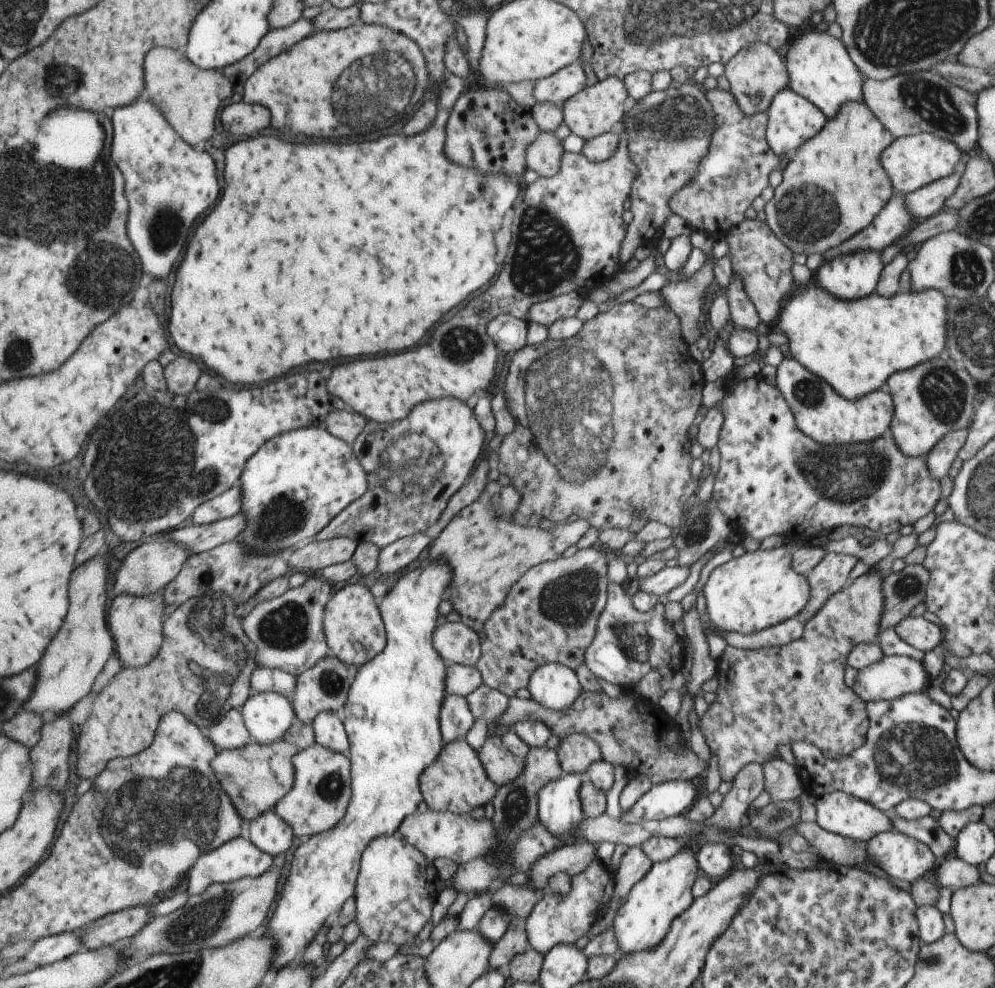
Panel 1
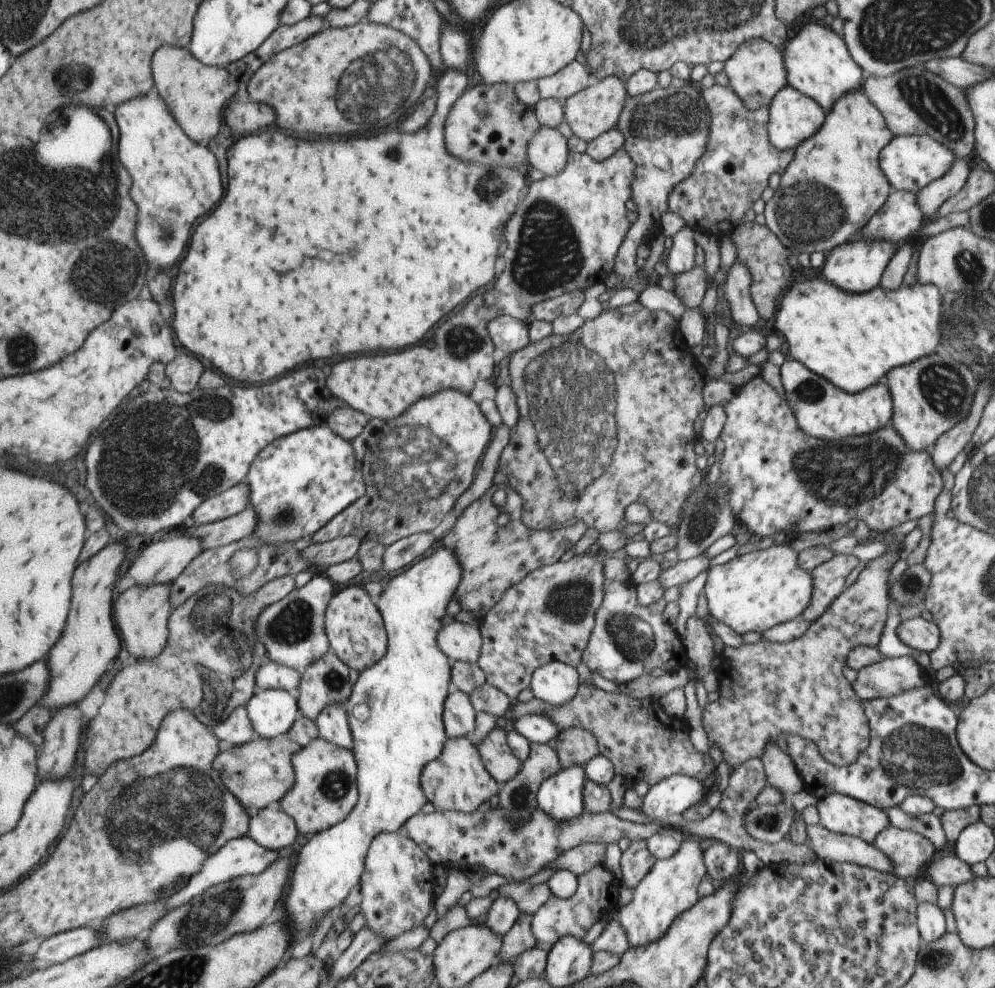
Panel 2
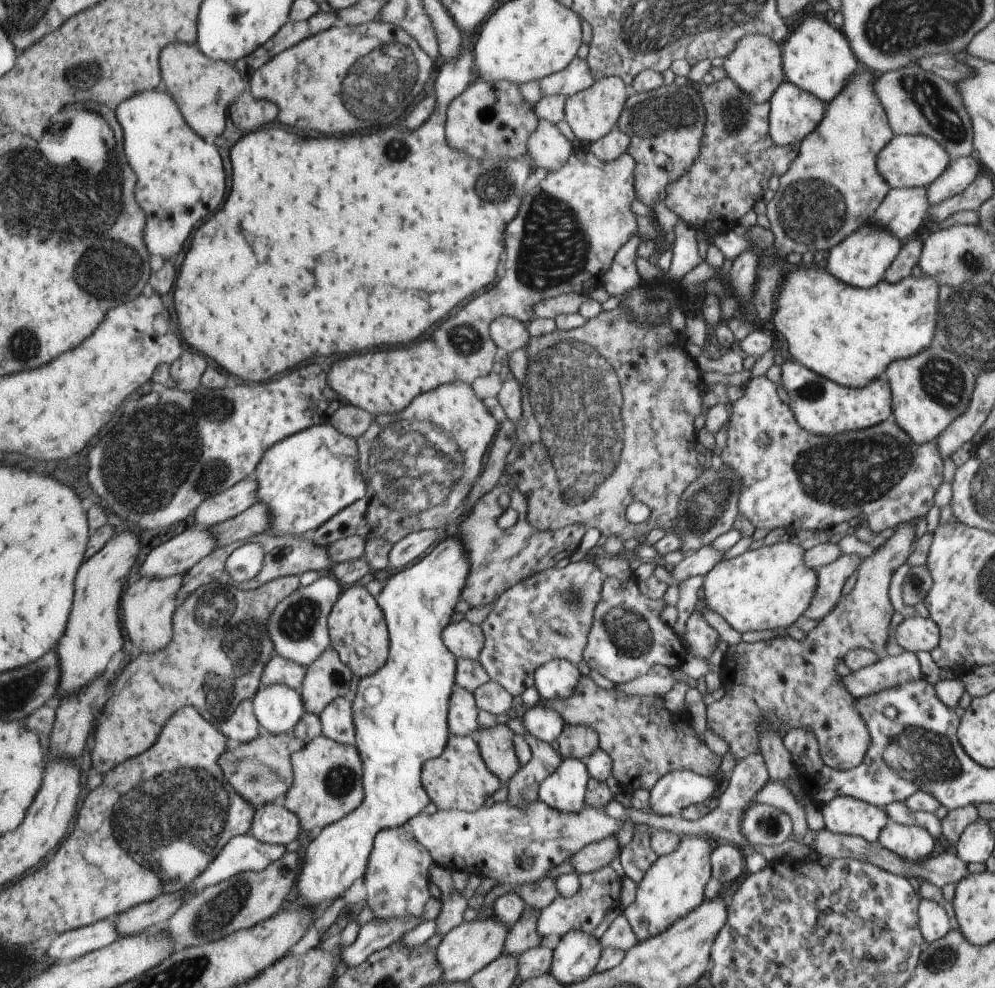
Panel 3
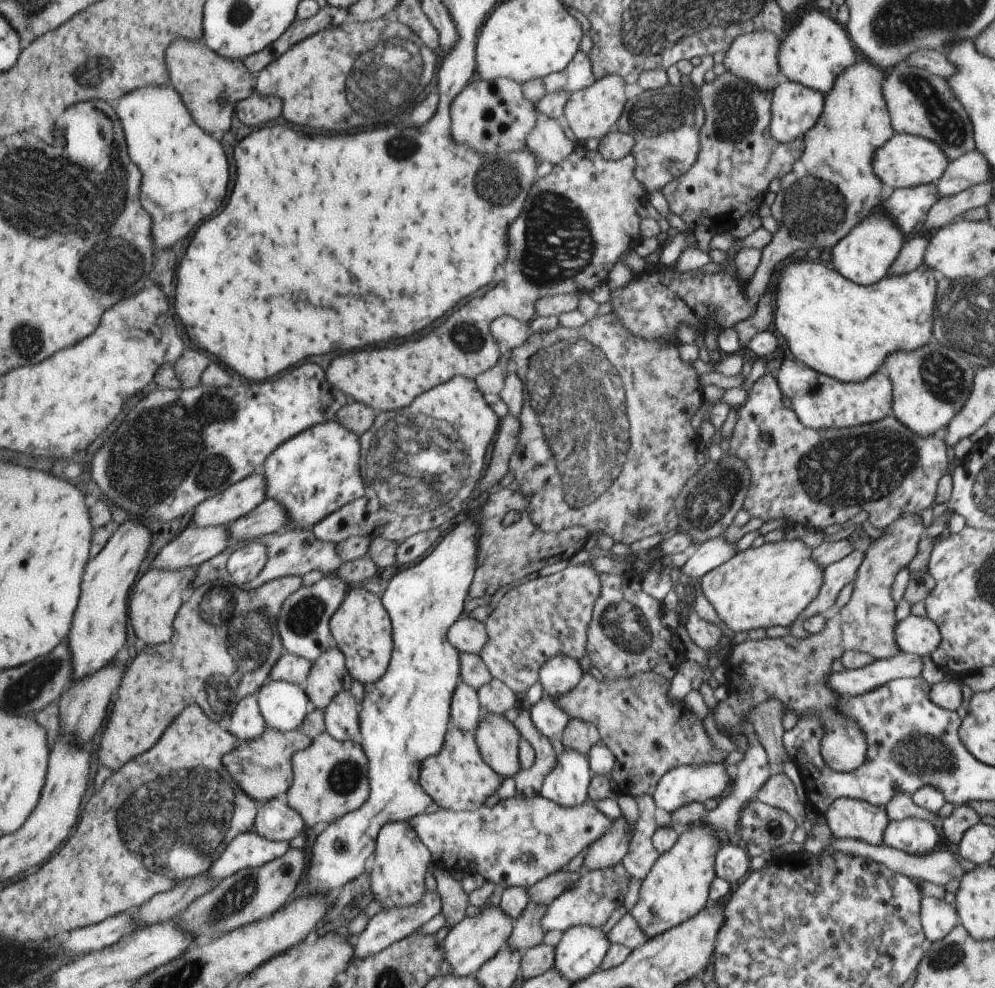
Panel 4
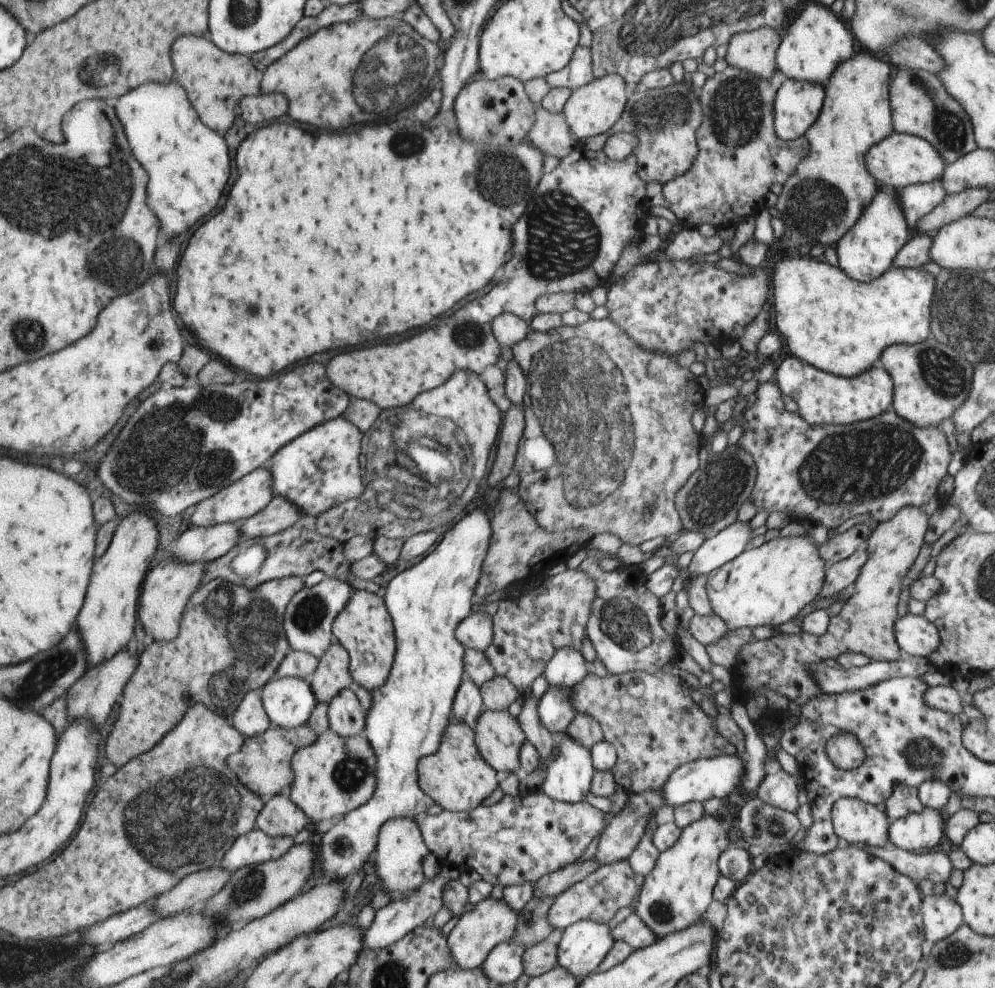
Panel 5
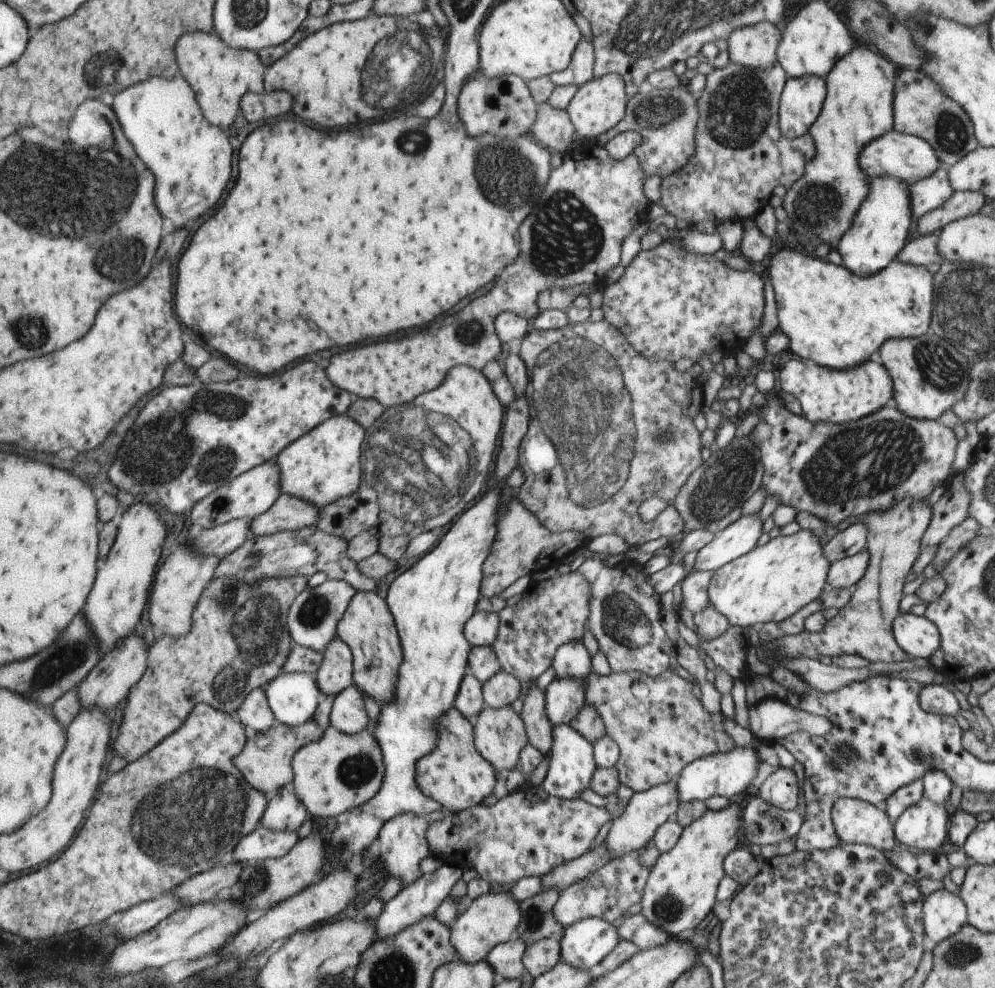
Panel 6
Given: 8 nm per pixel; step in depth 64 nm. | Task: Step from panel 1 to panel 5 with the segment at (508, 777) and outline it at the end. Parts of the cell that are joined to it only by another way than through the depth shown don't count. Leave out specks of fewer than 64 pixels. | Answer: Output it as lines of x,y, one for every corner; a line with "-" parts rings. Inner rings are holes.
485,709
480,714
477,728
477,745
481,755
498,772
521,773
521,747
524,746
524,729
507,710

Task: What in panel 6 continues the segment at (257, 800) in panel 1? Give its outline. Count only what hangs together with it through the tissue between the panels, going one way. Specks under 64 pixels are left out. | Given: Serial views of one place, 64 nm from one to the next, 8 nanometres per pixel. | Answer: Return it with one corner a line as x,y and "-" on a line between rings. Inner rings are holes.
315,719
304,723
302,726
290,726
279,723
268,732
251,734
245,751
238,756
238,768
242,768
246,780
258,790
262,790
271,801
281,794
286,787
293,786
295,782
295,756
312,742
322,740
326,736
326,728
322,728

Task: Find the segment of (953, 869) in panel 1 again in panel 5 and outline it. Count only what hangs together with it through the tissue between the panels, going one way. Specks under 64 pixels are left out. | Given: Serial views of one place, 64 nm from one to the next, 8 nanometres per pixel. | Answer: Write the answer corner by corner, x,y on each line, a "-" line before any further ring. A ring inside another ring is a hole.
886,844
884,848
866,848
874,856
884,860
897,869
904,876
911,876
914,880
930,879
936,884
949,882
953,874
953,867
948,854
944,852
910,852
898,848
894,844

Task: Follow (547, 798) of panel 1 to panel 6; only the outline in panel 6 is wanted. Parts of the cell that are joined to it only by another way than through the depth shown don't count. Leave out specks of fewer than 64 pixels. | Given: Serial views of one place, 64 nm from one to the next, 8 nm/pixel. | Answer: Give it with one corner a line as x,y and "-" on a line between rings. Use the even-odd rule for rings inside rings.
570,724
553,726
553,748
550,756
547,775
541,787
556,798
579,798
582,790
586,790
596,774
597,762
593,752
593,744

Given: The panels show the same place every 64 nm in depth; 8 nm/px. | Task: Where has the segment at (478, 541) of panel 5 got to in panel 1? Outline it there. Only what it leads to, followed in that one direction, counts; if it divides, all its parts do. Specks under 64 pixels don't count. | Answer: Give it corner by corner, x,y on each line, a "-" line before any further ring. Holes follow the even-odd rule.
427,560
399,578
382,600
381,613
388,633
388,646
374,660
357,670
349,703
343,711
346,728
353,744
351,758
354,760
354,804
350,804
350,816
346,816
346,820
342,820
338,828
332,828
322,836
314,835
314,840
304,840
295,852
290,880
287,880
285,891
266,931
278,944
274,966
280,968
279,970
292,964
298,958
298,954
316,940
322,928
337,919
346,902
355,896
360,854
378,836
397,834
406,816
416,814
416,808
422,802
418,778
421,778
430,764
440,758
438,754
442,748
438,714
440,706
444,706
444,662
433,644
438,618
436,608
442,602
442,594
446,592
448,582
453,584
454,575
454,568
450,568
446,560

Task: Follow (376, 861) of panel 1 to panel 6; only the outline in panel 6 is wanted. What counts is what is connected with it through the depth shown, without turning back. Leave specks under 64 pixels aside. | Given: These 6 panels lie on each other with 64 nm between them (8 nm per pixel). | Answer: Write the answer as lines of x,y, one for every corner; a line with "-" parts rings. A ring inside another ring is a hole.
410,812
394,816
388,823
385,823
379,836
381,844
379,858
382,858
382,862
384,862
384,870
390,877
398,878
403,886
408,886
421,878
423,873
420,872
420,862
424,856
430,854
429,838
424,838
424,834
429,834
430,826
416,816
418,814
410,814

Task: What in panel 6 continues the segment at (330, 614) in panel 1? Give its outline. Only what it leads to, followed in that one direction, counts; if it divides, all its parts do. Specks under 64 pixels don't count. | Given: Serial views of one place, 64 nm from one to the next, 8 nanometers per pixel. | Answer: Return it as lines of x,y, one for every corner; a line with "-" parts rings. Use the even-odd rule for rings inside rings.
358,591
358,596
350,603
349,611
338,627
338,635
354,650
355,684
378,704
386,704
394,688
398,664
402,662
401,638
388,602
376,591

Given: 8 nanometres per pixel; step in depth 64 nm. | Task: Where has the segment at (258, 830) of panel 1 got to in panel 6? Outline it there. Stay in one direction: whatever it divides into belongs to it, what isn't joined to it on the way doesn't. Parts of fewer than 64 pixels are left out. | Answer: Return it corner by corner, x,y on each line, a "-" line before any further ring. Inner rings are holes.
294,786
286,787
269,804
263,824
270,830
296,832
312,817
308,806
302,802

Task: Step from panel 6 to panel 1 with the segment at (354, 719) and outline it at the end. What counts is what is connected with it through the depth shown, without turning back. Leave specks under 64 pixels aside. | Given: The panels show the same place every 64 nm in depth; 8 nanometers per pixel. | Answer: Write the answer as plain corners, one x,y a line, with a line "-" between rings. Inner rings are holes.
322,712
315,720
317,742
326,748
334,748
336,752
344,752
352,756
352,741
343,712

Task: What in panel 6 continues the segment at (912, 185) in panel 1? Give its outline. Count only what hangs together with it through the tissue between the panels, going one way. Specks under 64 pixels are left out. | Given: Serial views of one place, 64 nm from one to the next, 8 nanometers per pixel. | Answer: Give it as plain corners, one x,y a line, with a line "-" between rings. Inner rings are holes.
896,130
880,136
880,138
877,138
866,146
861,152
860,163
870,178
874,176
878,176
878,178
880,178
880,176
882,176
882,178
890,176
890,178
908,182
908,185
932,176
934,172
942,166
937,151
929,141
922,140
922,137
908,135

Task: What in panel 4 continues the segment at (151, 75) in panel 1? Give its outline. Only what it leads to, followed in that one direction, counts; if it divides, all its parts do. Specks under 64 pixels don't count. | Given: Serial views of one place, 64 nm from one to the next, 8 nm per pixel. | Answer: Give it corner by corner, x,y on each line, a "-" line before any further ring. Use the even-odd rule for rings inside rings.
204,39
202,42
178,40
178,44
170,48
170,56
166,58
170,60
170,84
176,86
178,92
182,92
198,124
206,132
222,140
234,126
238,105
257,92
258,75
246,66
245,60
232,60
222,56
220,52
210,48
210,44

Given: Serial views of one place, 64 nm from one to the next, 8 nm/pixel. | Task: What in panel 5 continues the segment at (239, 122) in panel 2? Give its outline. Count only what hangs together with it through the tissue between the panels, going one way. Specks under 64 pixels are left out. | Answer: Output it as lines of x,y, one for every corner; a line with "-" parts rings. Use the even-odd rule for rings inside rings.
261,93
242,99
240,113
252,124
264,124
264,122
272,122
276,118
286,116
288,106
290,102
284,94
268,96
266,93

